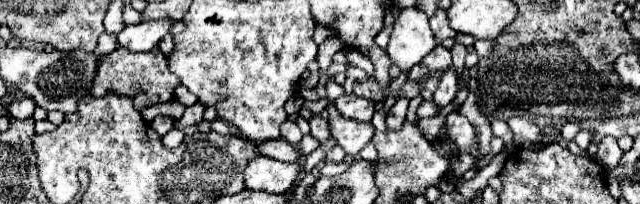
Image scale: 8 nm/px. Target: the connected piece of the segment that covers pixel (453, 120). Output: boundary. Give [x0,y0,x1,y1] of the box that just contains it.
[446,112,474,152]

